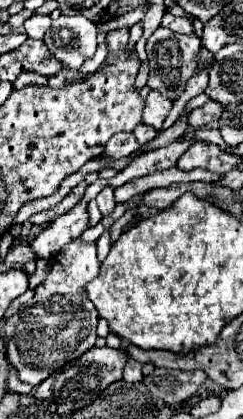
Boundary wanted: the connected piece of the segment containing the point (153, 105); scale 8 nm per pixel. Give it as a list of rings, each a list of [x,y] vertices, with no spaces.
[[[151,91],[149,97],[145,99],[145,107],[143,107],[143,123],[155,127],[157,131],[161,131],[163,121],[167,119],[169,111],[173,107],[173,101],[169,97],[163,97],[157,91]]]

